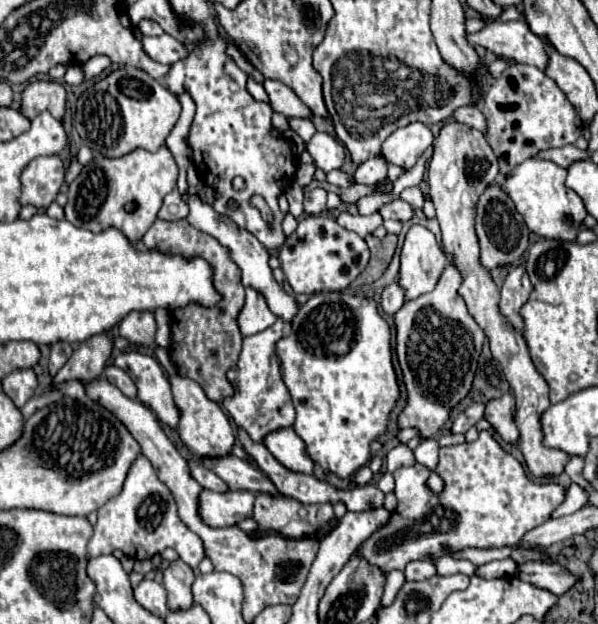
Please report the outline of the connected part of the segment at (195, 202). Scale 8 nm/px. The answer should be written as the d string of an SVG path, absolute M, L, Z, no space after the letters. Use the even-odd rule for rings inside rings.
M187 193L187 195L183 195L183 199L185 199L187 205L189 205L187 221L189 221L195 229L199 229L199 231L203 231L203 233L215 237L215 239L229 251L231 261L233 261L233 263L239 267L239 271L241 271L241 283L243 283L243 287L247 287L247 285L253 287L257 293L261 293L261 295L265 297L269 309L271 309L279 319L283 319L285 323L291 323L293 317L295 317L297 311L299 311L299 303L297 303L291 295L287 295L287 293L283 291L283 287L275 281L273 269L271 269L269 263L267 263L267 261L269 261L269 253L267 253L267 249L259 243L259 239L257 239L253 233L249 233L249 231L237 227L229 217L215 213L215 209L213 209L211 205L203 203L197 195L189 195L189 193Z

